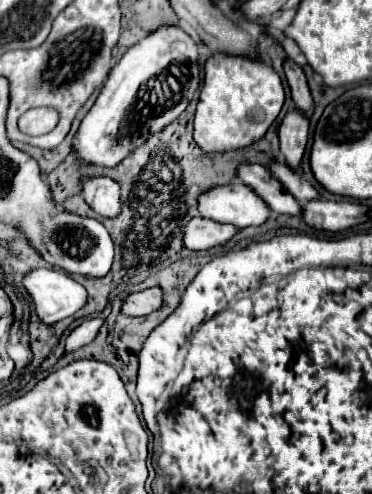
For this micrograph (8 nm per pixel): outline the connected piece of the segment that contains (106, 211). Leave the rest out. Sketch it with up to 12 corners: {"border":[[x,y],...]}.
{"border":[[106,178],[84,182],[84,200],[106,218],[122,212],[120,186]]}

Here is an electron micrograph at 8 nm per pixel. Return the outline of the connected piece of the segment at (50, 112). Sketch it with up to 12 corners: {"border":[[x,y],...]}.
{"border":[[30,108],[18,120],[28,136],[48,134],[60,120],[56,108]]}

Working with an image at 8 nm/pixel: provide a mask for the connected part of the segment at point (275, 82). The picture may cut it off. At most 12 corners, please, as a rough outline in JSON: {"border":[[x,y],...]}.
{"border":[[212,56],[194,118],[204,152],[258,142],[284,106],[272,64]]}

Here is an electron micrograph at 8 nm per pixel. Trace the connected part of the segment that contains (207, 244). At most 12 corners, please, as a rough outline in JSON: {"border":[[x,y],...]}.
{"border":[[198,216],[186,226],[184,246],[224,246],[238,228]]}

